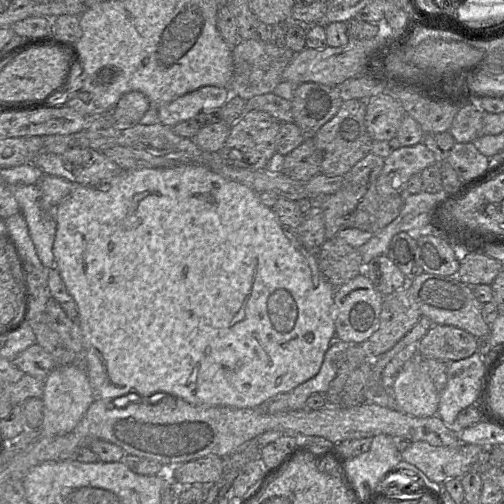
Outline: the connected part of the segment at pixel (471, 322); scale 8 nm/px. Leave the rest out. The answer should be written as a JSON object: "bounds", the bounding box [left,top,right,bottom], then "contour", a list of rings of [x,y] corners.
{"bounds":[406,272,490,338],"contour":[[[422,272],[406,287],[411,291],[421,316],[428,317],[433,324],[450,325],[465,330],[476,338],[490,333],[490,324],[482,317],[483,304],[475,297],[473,287],[462,282],[457,275],[437,275]]]}

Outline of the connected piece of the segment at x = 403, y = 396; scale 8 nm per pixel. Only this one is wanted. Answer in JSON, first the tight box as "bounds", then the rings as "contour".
{"bounds":[391,356,439,417],"contour":[[[419,356],[408,361],[395,376],[391,395],[394,409],[414,417],[437,415],[439,391],[419,364]]]}

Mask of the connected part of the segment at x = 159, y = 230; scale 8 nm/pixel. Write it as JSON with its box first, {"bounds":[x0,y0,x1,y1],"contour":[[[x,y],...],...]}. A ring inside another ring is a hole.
{"bounds":[53,163,335,408],"contour":[[[182,163],[169,168],[143,168],[138,170],[123,170],[108,183],[98,186],[84,186],[73,184],[71,192],[56,206],[56,235],[53,244],[54,266],[58,269],[69,294],[74,298],[78,307],[77,321],[82,331],[84,350],[82,357],[91,386],[96,398],[104,401],[118,401],[119,399],[148,398],[154,394],[168,394],[181,398],[195,406],[222,406],[230,408],[257,408],[267,400],[291,391],[298,385],[310,380],[318,374],[324,356],[335,340],[334,325],[334,289],[335,287],[321,273],[314,251],[307,249],[299,241],[296,231],[284,226],[276,213],[261,203],[258,193],[249,187],[226,179],[207,166]]]}

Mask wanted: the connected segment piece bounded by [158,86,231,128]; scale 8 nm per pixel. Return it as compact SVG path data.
M203 86L158 108L158 122L168 127L195 118L201 111L221 109L231 92L227 88Z

